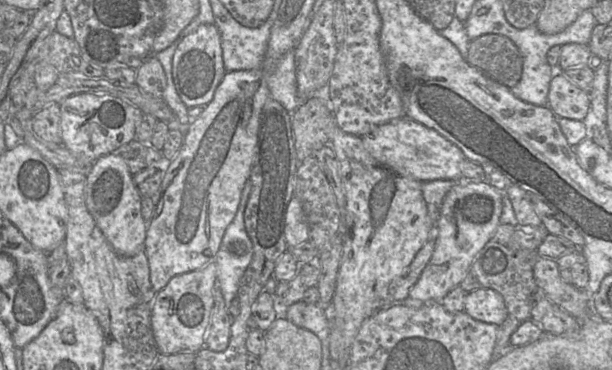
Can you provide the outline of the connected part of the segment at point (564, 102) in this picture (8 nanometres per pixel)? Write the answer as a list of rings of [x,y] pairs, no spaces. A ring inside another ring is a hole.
[[[555,72],[549,86],[548,107],[557,117],[584,121],[590,111],[590,94]]]

